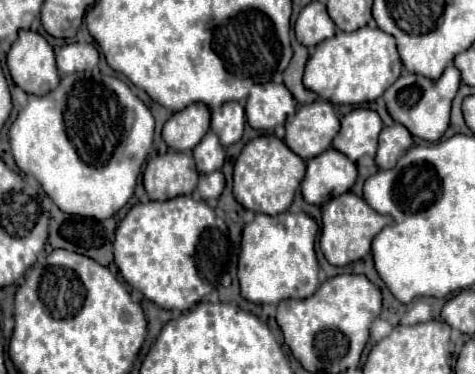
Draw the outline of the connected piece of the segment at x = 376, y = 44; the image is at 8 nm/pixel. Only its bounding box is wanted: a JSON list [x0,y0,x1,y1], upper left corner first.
[303,26,401,104]

